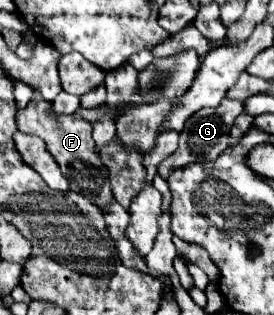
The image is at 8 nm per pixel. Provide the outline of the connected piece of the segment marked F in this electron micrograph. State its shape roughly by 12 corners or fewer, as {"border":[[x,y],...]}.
{"border":[[34,95],[16,123],[46,143],[72,191],[114,201],[110,173],[82,117]]}

